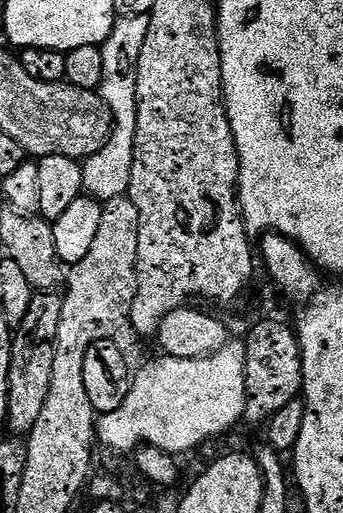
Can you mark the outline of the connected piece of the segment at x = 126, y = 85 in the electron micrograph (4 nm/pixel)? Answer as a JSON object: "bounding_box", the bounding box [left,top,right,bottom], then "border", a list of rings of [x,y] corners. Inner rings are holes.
{"bounding_box":[82,17,143,203],"border":[[[118,17],[110,32],[110,38],[107,39],[105,45],[101,46],[104,55],[104,79],[100,92],[106,100],[110,114],[114,116],[114,128],[110,131],[106,145],[100,147],[96,155],[85,158],[82,167],[84,175],[82,188],[94,200],[103,203],[127,196],[130,192],[134,140],[136,139],[136,79],[143,32],[143,18]]]}

